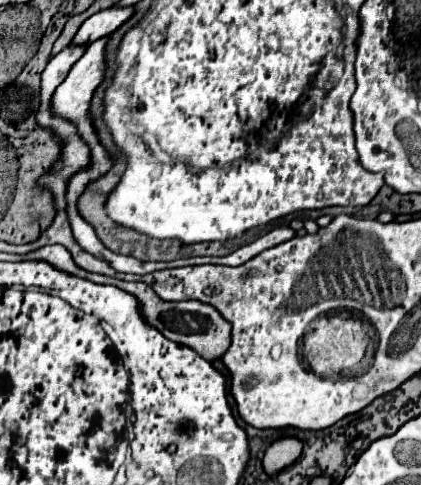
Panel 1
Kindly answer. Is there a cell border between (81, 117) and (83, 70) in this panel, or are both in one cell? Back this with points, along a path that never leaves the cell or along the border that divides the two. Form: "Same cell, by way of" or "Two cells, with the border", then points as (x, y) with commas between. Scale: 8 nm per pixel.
Same cell, by way of (68, 93)

